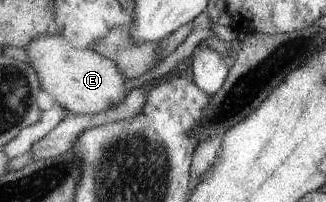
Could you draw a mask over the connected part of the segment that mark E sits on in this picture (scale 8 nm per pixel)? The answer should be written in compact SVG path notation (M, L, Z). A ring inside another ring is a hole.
M58 34L38 36L22 49L27 54L28 65L35 71L41 90L49 94L69 114L98 113L117 104L127 94L123 90L125 77L112 60L89 48L73 48Z

